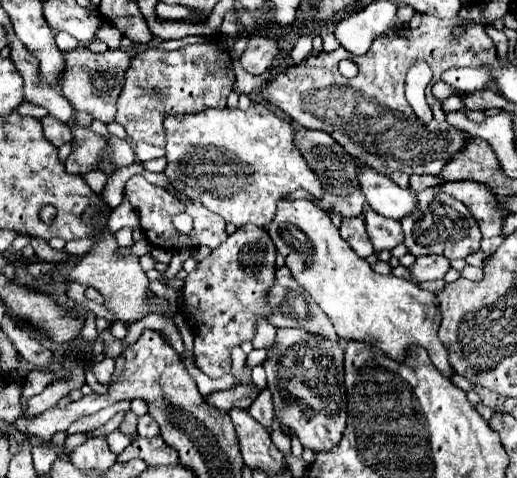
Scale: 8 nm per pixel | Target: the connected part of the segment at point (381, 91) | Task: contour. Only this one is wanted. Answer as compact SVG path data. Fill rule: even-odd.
M422 16L422 22L416 30L412 28L396 28L390 30L388 34L380 34L380 38L374 40L372 48L368 50L368 54L364 56L352 56L346 50L338 48L334 52L320 52L316 56L308 56L304 62L300 64L292 64L286 70L282 70L280 74L276 74L262 90L262 98L266 102L270 102L272 106L280 108L282 112L286 112L296 124L304 126L304 128L312 128L312 130L324 130L328 132L340 146L346 148L348 154L352 154L360 164L366 164L370 168L374 168L376 172L408 172L408 174L438 174L440 166L444 166L452 154L460 152L464 148L464 140L466 140L466 132L450 126L444 120L444 112L442 112L442 102L436 100L430 92L430 86L440 80L440 74L448 68L460 68L460 66L484 66L492 64L496 60L496 48L494 42L488 38L486 30L482 24L468 24L466 32L460 38L452 36L452 30L460 24L464 24L466 20L462 18L452 18L452 20L440 20L436 16ZM342 58L350 58L356 66L358 66L358 74L354 78L344 78L338 70L338 62ZM414 62L428 62L432 66L434 78L430 82L430 86L426 88L426 100L428 106L432 108L434 120L430 124L420 124L410 108L410 104L404 98L404 78L408 68Z

